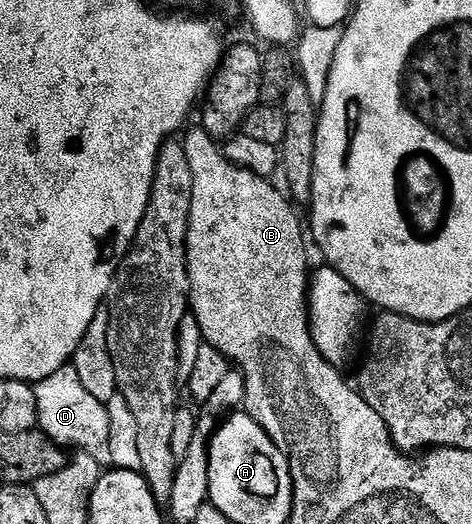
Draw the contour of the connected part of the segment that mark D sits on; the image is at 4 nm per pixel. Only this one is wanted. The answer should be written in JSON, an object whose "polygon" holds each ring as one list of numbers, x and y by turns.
{"polygon":[[63,367,45,377,35,386,37,408,39,409,38,427,59,445,78,448,89,453,101,468,111,466,109,448,109,412,106,403,97,400,82,387,74,368]]}

